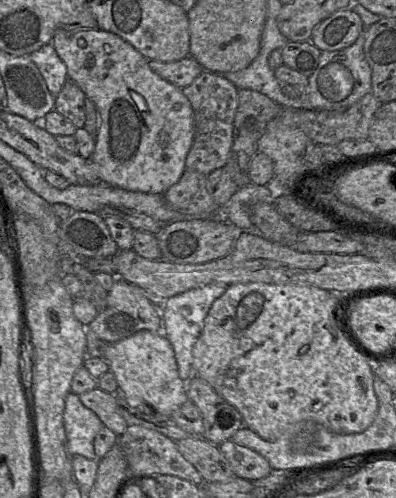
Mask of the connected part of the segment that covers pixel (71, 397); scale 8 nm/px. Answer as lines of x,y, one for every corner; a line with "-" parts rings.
72,392
68,393
65,400
63,421
70,455
97,460
94,439
104,425
93,411
82,404
79,396

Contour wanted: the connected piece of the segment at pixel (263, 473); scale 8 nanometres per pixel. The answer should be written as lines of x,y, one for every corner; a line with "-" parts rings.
232,439
223,442
219,448
235,477
252,482
268,476
272,471
266,458
250,448
236,444

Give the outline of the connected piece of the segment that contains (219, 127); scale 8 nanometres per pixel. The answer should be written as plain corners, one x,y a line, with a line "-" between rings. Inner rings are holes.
203,71
189,86
182,89
194,112
194,140
186,158
187,170
208,176
214,170
225,166
233,144
238,90
223,75
208,71

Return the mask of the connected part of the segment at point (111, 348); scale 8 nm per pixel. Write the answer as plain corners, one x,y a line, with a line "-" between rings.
139,331
106,346
102,358
116,378
118,391
136,403
145,403
157,412
171,417
176,409
189,400
187,382
179,376
173,347
162,333

